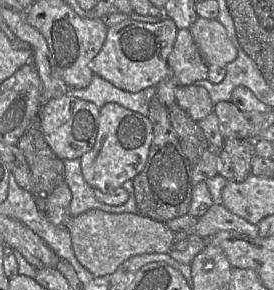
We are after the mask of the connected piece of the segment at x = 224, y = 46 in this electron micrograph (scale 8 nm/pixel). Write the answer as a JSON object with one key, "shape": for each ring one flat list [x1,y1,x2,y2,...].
{"shape":[[199,17,191,25,194,42,209,67,226,67,237,57,237,50,218,19]]}

